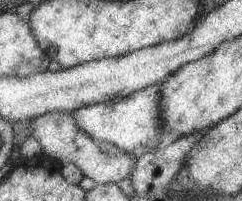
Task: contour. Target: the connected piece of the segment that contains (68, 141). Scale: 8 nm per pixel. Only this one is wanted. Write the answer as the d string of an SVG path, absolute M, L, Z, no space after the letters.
M52 111L40 115L30 122L29 127L26 136L20 142L27 139L36 140L39 152L44 156L56 160L60 166L72 162L83 175L94 182L94 185L118 184L124 178L129 178L135 166L135 159L130 153L122 152L117 156L107 156L100 152L97 142L88 134L84 134L82 130L78 130L78 126L74 124L74 118L69 111Z

